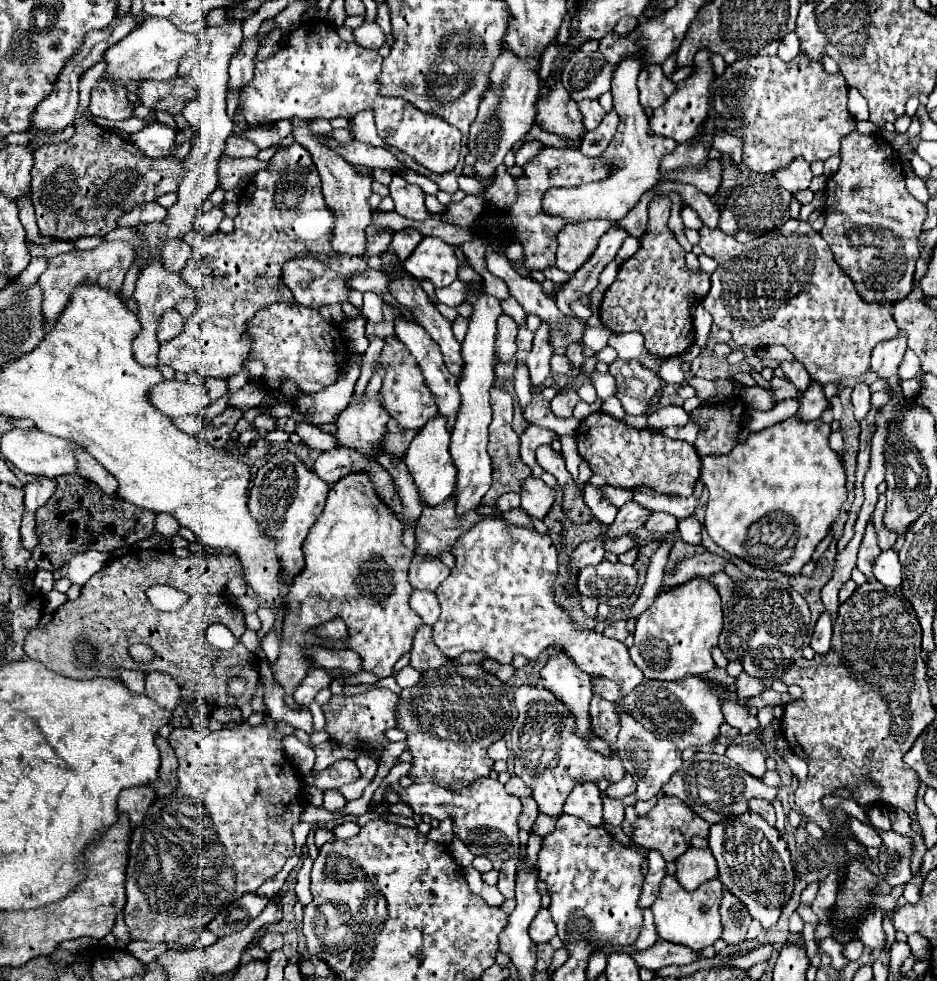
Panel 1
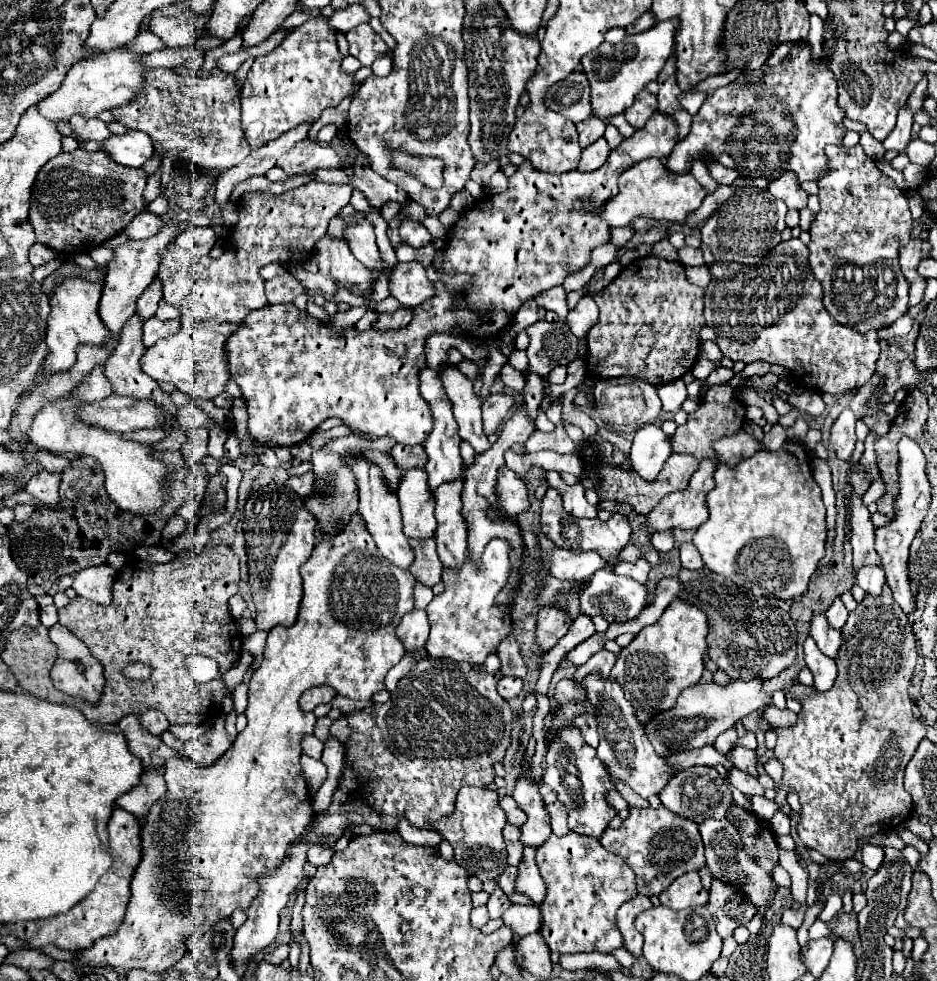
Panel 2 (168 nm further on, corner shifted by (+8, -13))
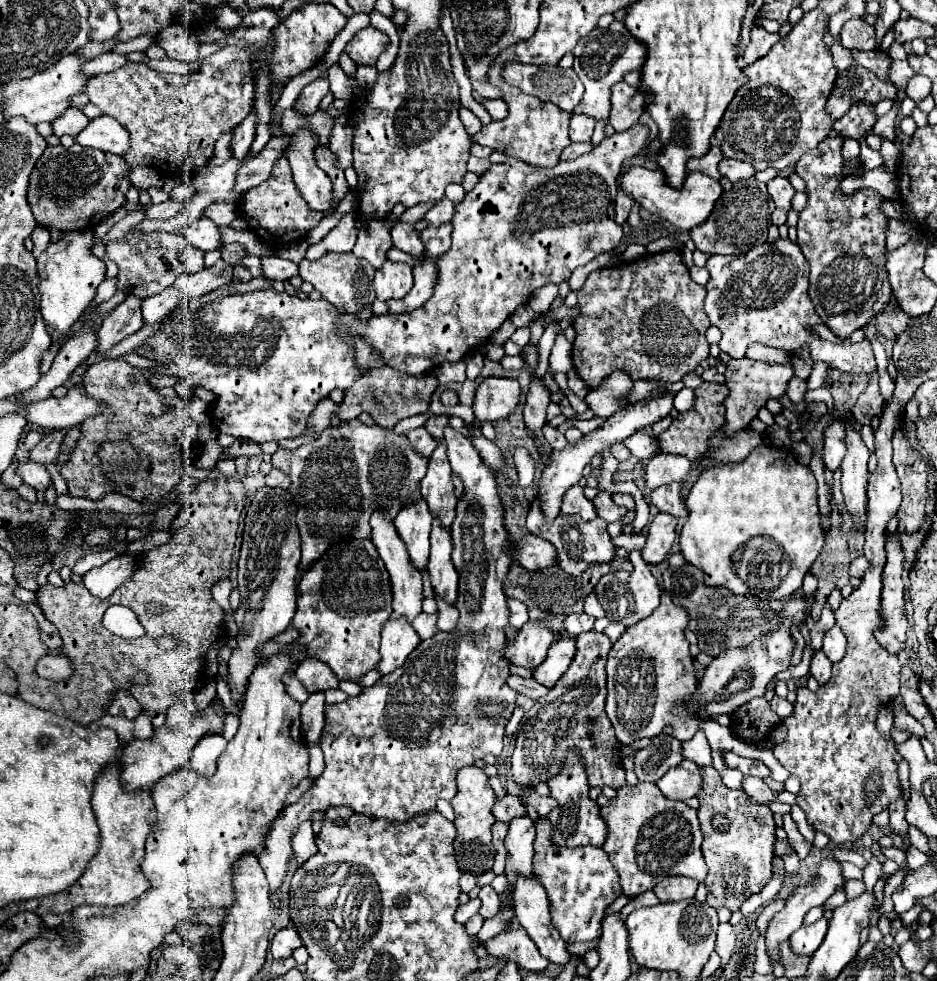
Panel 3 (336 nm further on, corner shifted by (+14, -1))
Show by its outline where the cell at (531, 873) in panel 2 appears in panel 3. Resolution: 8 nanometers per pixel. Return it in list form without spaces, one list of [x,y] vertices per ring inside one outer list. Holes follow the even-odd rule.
[[[534,875],[518,877],[514,883],[512,899],[516,919],[528,931],[530,939],[536,943],[540,953],[546,959],[550,959],[550,963],[566,965],[570,953],[566,951],[564,941],[560,941],[556,929],[552,929],[552,923],[548,921],[548,897],[540,881],[536,881]]]

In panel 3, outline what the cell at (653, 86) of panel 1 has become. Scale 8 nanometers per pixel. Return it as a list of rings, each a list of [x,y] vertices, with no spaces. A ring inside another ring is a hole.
[[[620,81],[612,87],[612,111],[610,117],[614,117],[616,123],[610,123],[616,131],[630,129],[640,115],[644,113],[644,95],[630,87],[626,81]]]

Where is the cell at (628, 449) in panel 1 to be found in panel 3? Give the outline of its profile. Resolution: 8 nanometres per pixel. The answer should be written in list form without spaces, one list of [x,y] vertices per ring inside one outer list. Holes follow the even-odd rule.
[[[656,453],[648,461],[648,473],[646,473],[646,485],[650,489],[656,489],[664,483],[672,481],[684,481],[692,467],[692,461],[684,455],[674,455],[674,453]]]

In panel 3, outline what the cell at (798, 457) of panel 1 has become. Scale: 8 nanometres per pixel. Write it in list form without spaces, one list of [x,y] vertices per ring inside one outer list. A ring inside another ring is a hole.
[[[760,445],[748,455],[748,459],[744,459],[740,463],[722,463],[722,465],[718,463],[718,465],[714,465],[710,469],[704,469],[700,473],[698,481],[692,485],[692,489],[688,493],[688,499],[686,499],[686,505],[690,509],[690,515],[688,515],[688,521],[684,523],[684,527],[680,531],[680,547],[682,547],[684,557],[688,559],[688,563],[692,563],[696,567],[702,567],[706,571],[706,575],[708,575],[706,581],[710,585],[728,587],[736,595],[738,593],[752,593],[752,595],[762,597],[762,599],[790,597],[796,589],[802,587],[804,575],[808,573],[808,569],[812,567],[814,559],[818,557],[818,553],[820,553],[820,549],[824,545],[824,531],[822,531],[822,525],[820,525],[820,515],[818,515],[818,505],[816,505],[816,477],[810,471],[810,467],[798,463],[788,449]]]

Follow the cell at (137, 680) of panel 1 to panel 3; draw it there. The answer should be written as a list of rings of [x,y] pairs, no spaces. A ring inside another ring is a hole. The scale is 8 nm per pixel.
[[[120,689],[114,695],[114,701],[112,701],[110,709],[108,709],[110,715],[122,715],[122,717],[136,717],[140,711],[142,711],[140,703],[124,689]]]

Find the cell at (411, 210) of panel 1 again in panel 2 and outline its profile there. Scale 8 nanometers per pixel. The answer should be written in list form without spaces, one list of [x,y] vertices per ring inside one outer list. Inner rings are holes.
[[[402,217],[402,227],[400,227],[400,237],[402,237],[402,243],[410,245],[410,247],[424,247],[426,243],[432,241],[430,233],[426,231],[426,227],[418,221],[412,221],[410,217]]]

